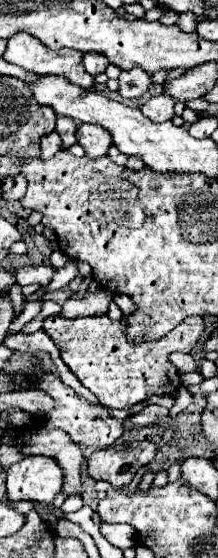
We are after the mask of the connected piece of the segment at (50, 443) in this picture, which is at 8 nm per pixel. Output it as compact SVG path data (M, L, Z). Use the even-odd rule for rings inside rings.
M61 429L57 431L33 431L19 437L17 447L25 455L47 455L53 457L63 469L63 495L81 495L81 465L85 461L83 451L65 435Z

